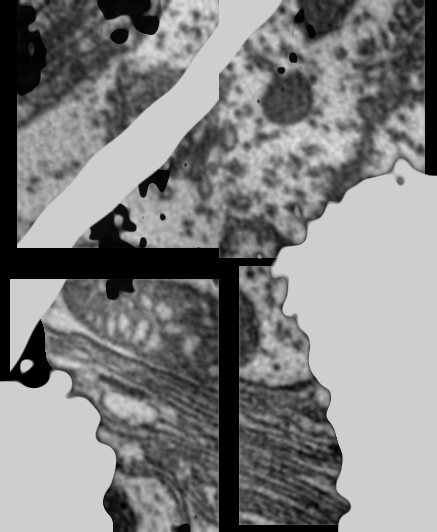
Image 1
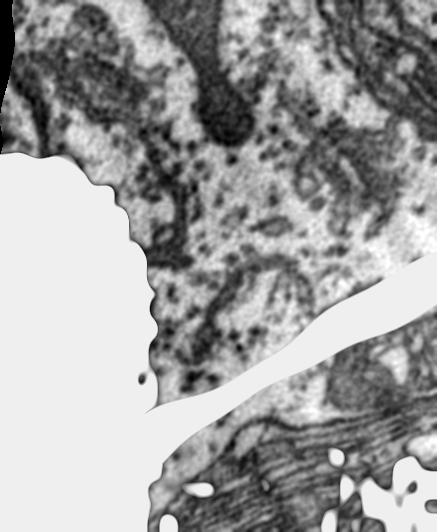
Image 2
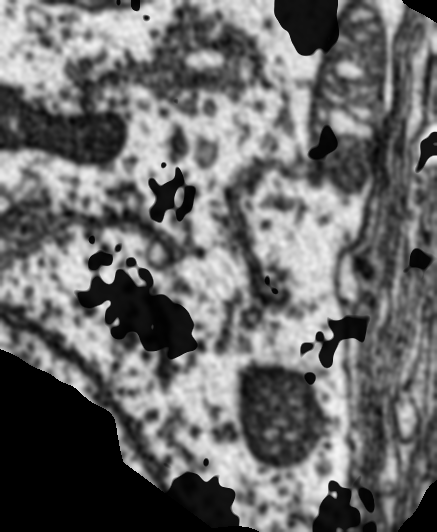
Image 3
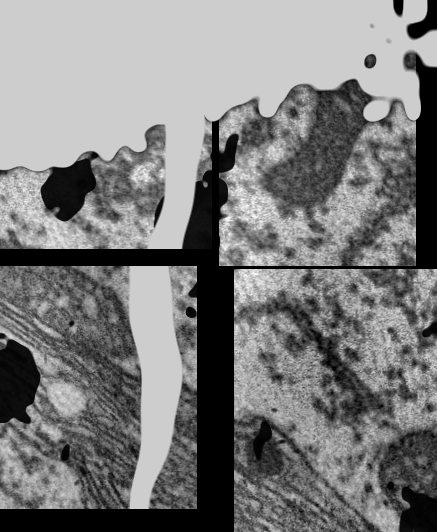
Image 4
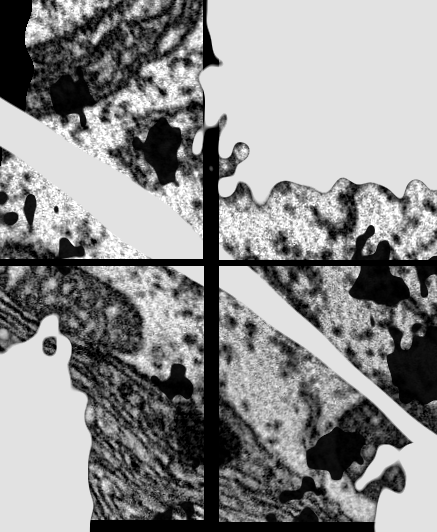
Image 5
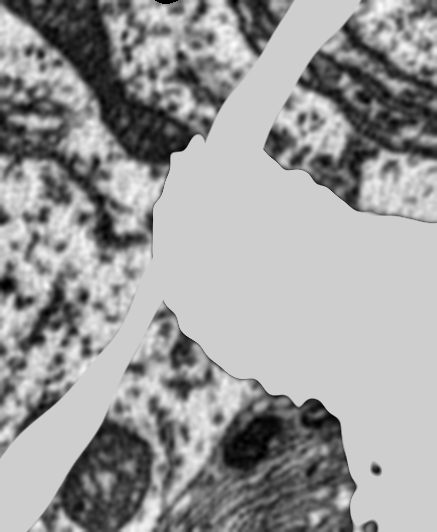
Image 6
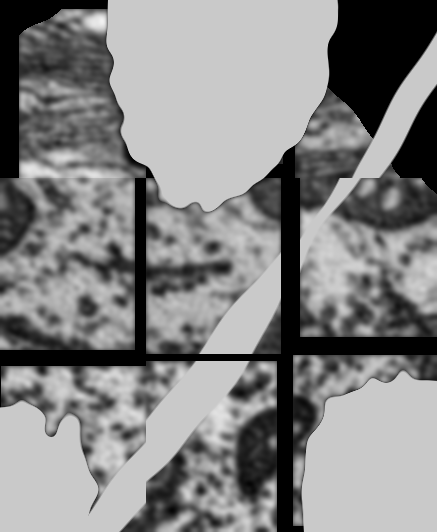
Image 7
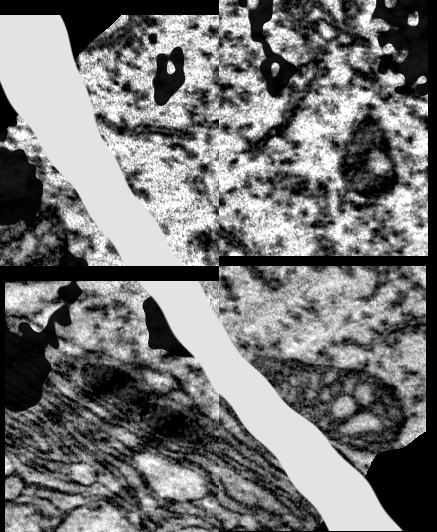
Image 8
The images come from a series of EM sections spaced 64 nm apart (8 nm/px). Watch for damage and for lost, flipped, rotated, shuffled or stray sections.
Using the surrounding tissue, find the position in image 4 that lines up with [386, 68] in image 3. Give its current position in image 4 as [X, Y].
[21, 311]

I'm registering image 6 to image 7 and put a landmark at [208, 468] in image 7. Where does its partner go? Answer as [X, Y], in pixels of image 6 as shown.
[93, 148]

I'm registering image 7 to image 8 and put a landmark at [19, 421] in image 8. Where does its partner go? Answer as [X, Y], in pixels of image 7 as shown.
[103, 69]

